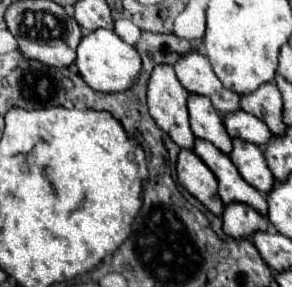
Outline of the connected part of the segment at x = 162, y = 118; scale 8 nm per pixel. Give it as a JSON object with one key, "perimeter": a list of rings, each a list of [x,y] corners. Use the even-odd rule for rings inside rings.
{"perimeter":[[[156,65],[148,81],[148,109],[156,125],[184,149],[194,147],[194,133],[188,123],[188,91],[180,85],[172,65]]]}

